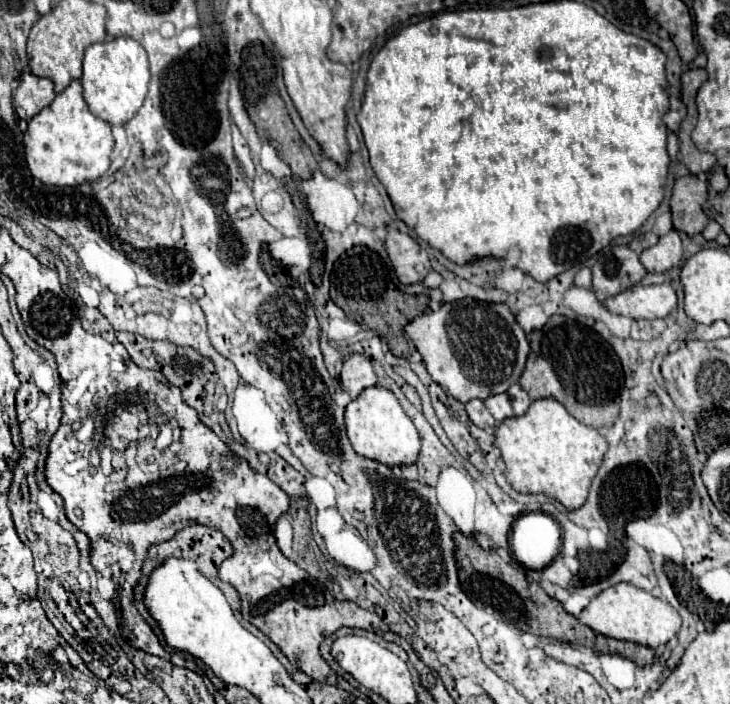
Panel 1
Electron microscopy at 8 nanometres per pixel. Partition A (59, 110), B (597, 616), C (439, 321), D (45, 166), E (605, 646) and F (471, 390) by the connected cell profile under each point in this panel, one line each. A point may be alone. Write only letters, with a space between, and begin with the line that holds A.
A D
B
C F
E

